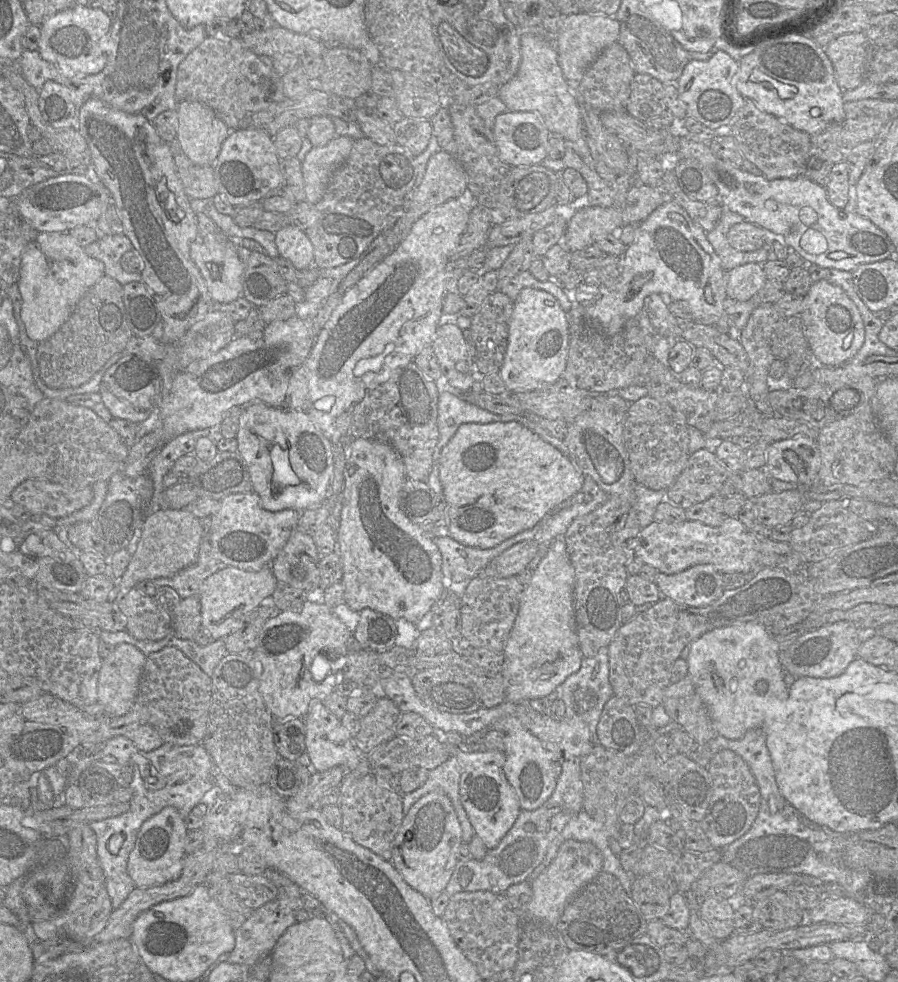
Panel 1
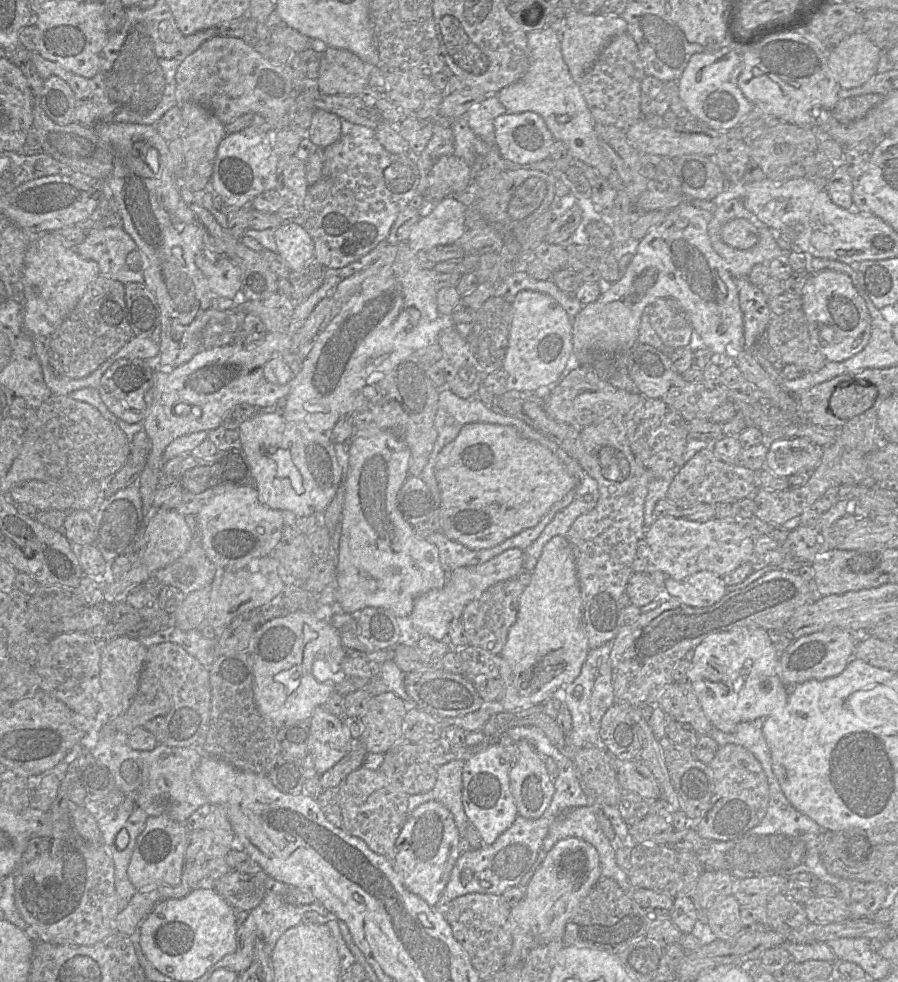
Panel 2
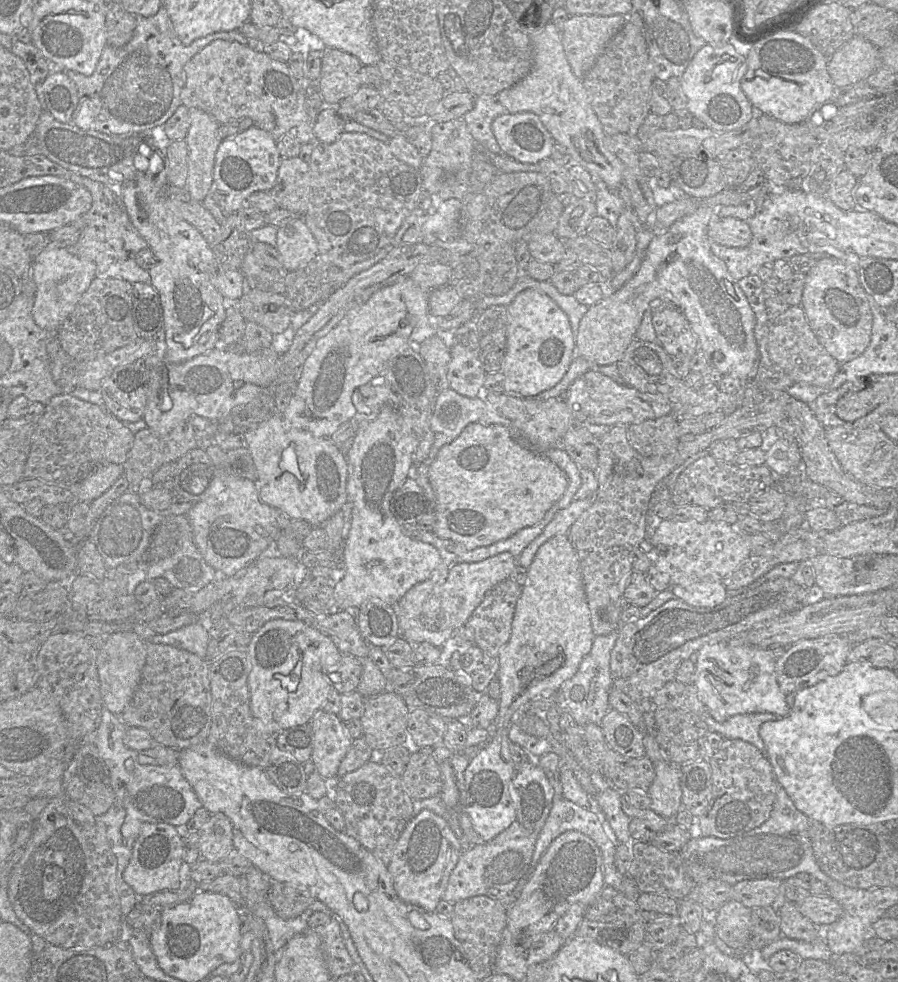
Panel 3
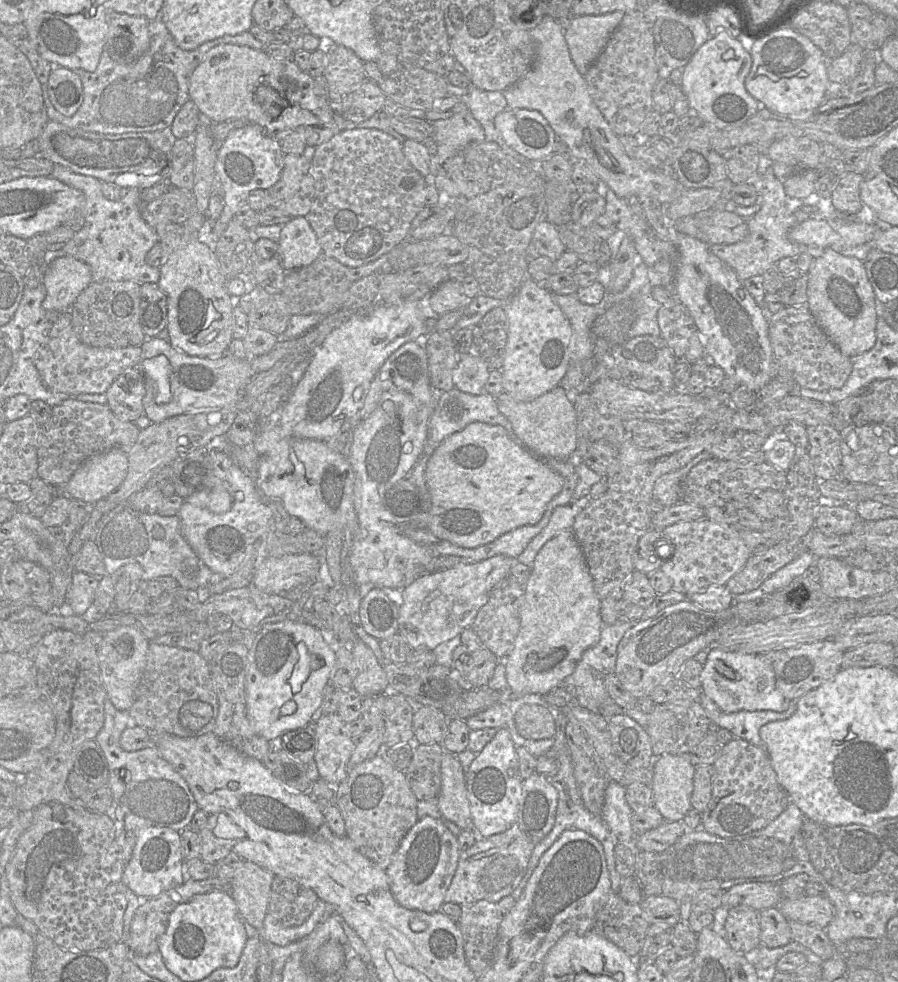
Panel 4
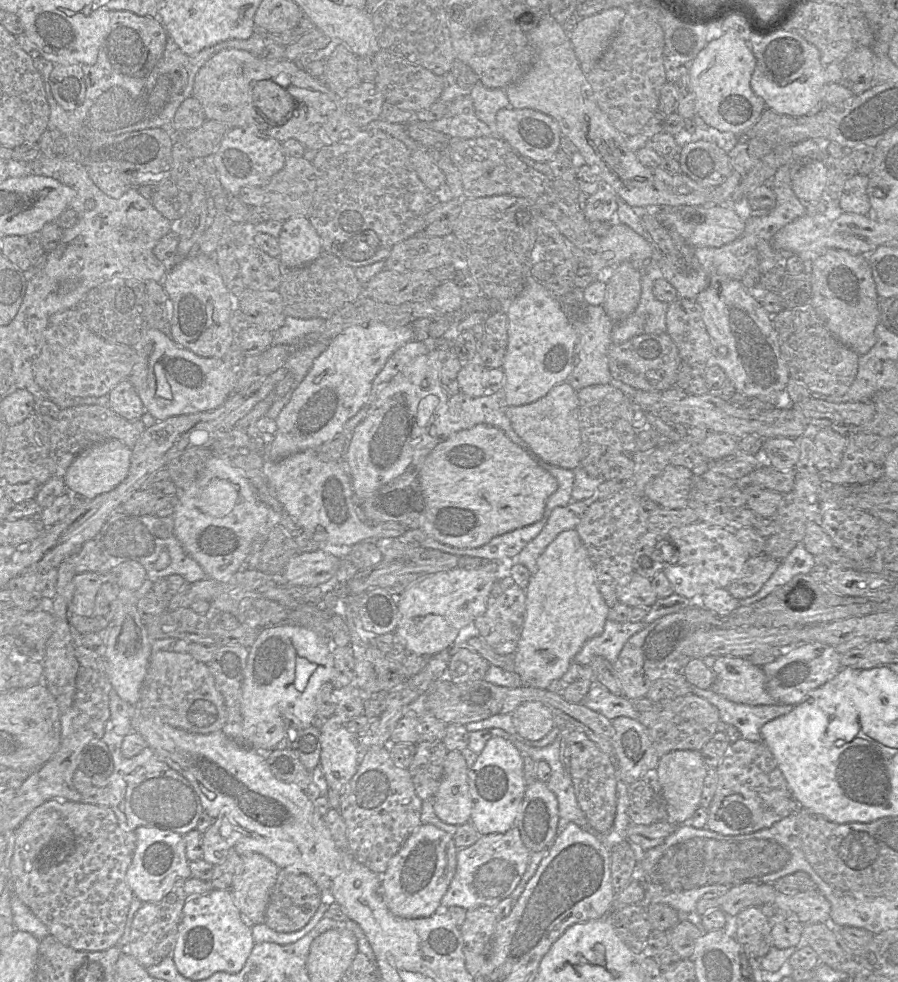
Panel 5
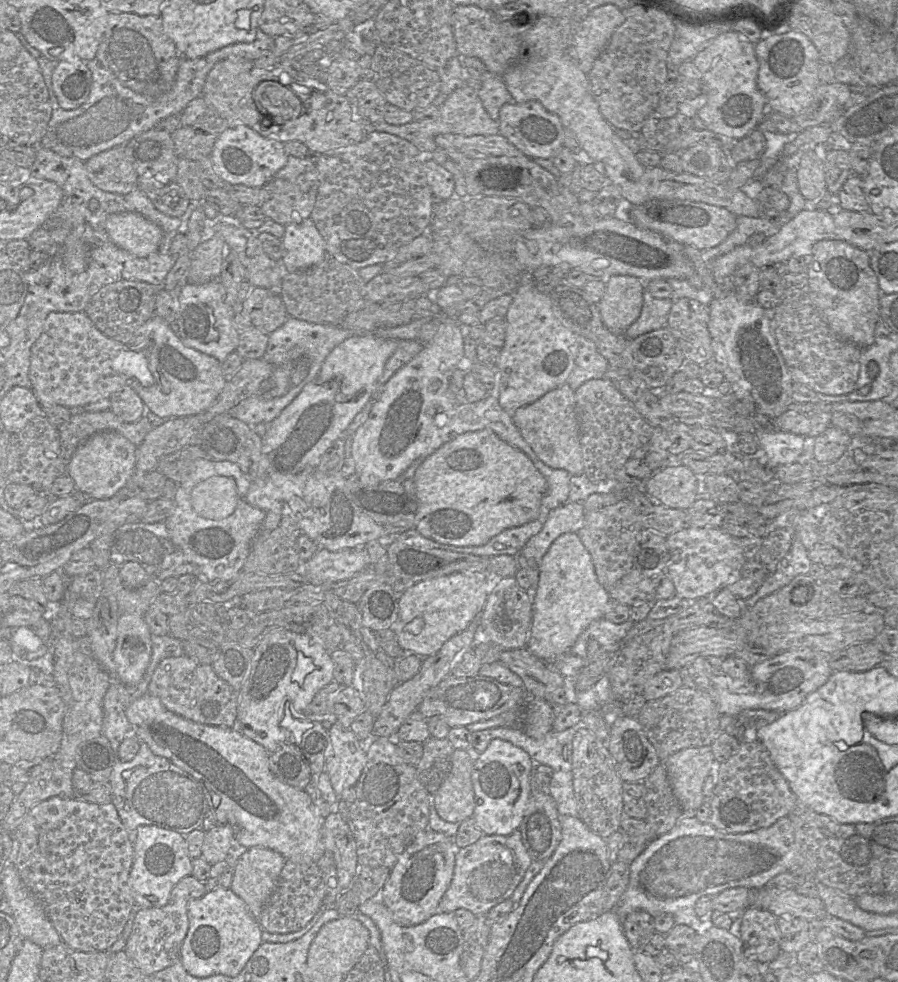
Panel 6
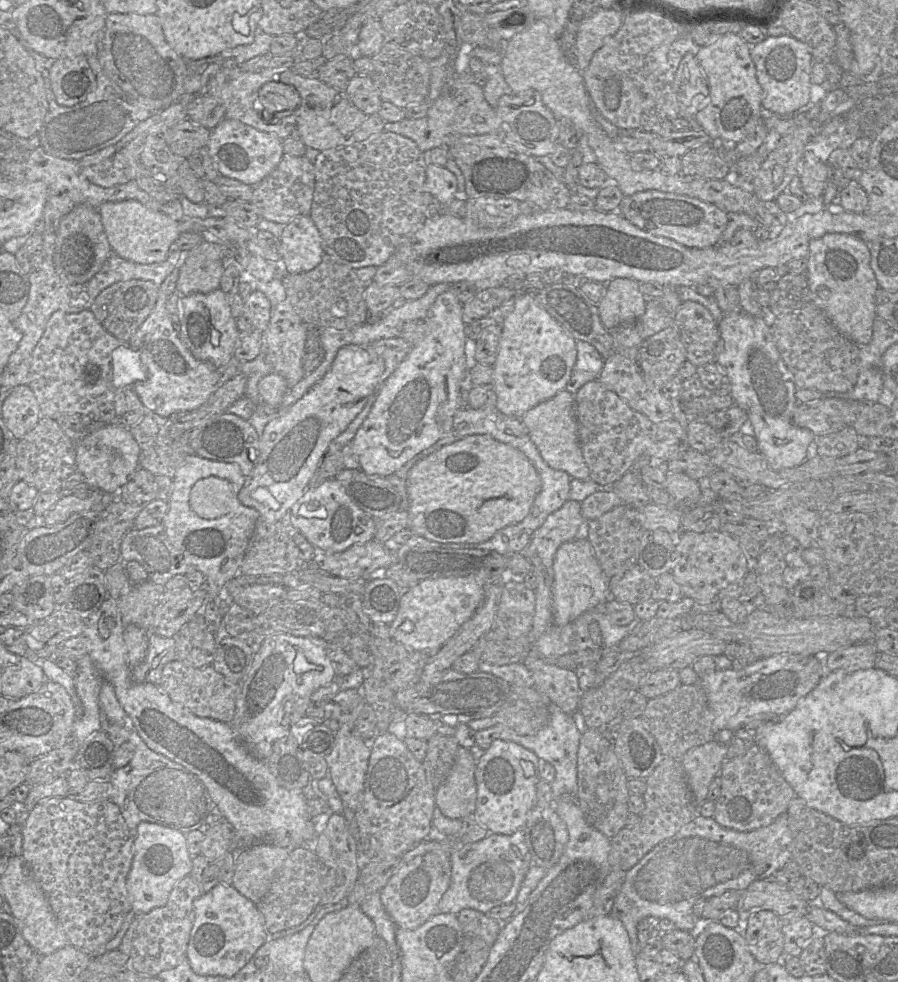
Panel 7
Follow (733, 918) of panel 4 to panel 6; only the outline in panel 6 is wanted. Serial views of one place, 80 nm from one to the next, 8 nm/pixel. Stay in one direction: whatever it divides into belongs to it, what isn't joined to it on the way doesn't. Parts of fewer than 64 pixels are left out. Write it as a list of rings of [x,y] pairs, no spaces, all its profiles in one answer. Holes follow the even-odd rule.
[[[758,907],[743,911],[740,939],[745,956],[760,963],[770,963],[777,958],[781,952],[777,919],[770,911]]]

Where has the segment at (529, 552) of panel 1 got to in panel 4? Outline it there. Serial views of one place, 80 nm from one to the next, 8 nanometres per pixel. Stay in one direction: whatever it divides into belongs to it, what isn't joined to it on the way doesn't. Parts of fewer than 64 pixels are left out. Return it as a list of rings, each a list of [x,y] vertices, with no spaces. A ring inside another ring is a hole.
[[[496,555],[483,561],[459,563],[447,570],[419,575],[401,590],[398,632],[412,649],[429,650],[460,635],[464,629],[471,627],[492,589],[510,575],[514,560]]]

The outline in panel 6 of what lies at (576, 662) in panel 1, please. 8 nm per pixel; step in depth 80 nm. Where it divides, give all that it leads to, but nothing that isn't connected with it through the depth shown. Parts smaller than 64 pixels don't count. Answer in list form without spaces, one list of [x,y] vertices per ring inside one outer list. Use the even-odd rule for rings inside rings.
[[[578,533],[560,535],[542,558],[527,649],[548,665],[553,665],[572,648],[591,622],[605,618],[611,602],[609,592],[598,581],[591,554]]]

